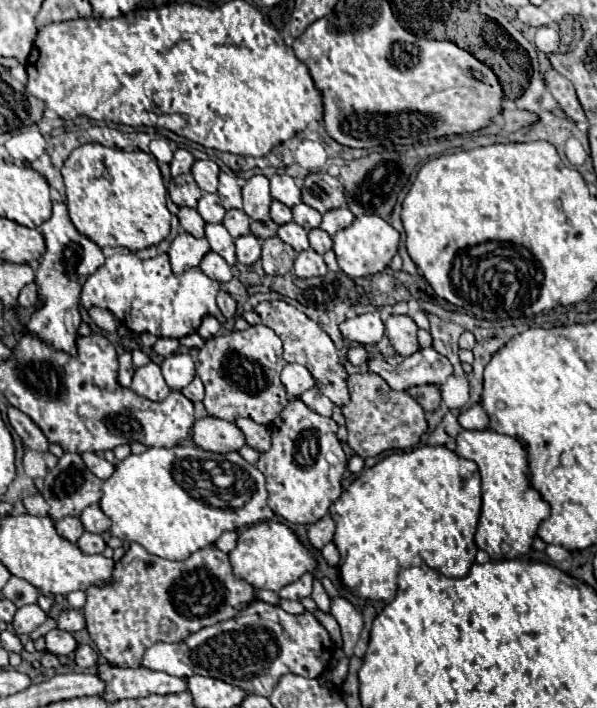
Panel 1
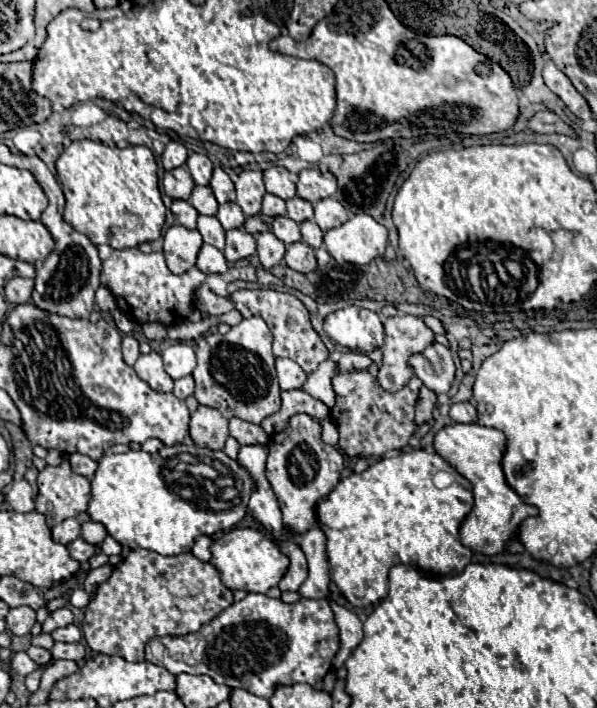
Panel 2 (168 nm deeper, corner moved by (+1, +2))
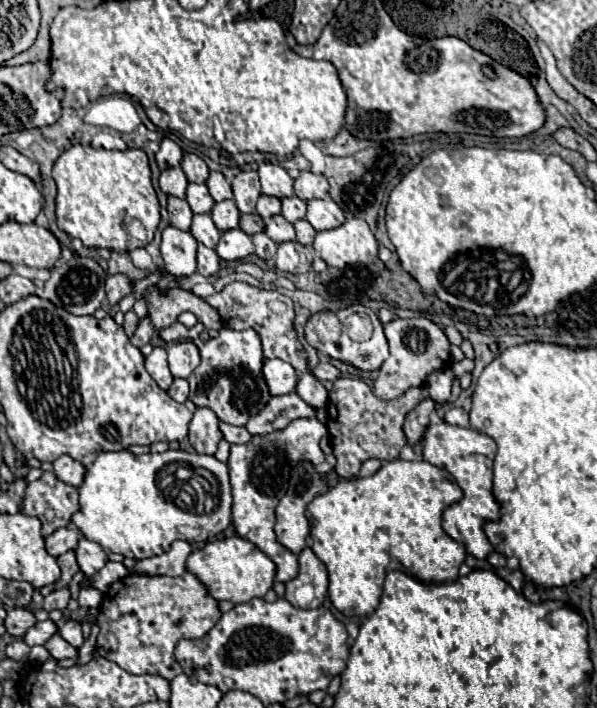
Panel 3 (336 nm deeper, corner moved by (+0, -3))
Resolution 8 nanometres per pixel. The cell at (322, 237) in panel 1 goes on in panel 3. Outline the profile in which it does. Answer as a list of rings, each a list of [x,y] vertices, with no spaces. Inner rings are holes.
[[[298,220],[294,222],[294,228],[296,228],[296,240],[300,244],[312,244],[314,236],[316,236],[316,230],[310,226],[308,220]]]

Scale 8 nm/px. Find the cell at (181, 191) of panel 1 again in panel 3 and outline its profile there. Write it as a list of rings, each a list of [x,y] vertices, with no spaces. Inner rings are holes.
[[[180,166],[176,168],[166,168],[160,172],[160,190],[168,196],[178,196],[178,198],[184,198],[186,194],[186,186],[188,186],[188,180],[186,180],[186,174],[182,172]]]

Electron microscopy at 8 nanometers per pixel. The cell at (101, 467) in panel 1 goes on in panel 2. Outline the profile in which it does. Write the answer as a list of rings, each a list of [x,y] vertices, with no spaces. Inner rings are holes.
[[[73,453],[69,455],[69,463],[71,463],[71,469],[79,475],[85,475],[87,479],[93,477],[93,471],[97,471],[97,463],[93,459],[89,459],[87,455],[81,455],[81,453]]]

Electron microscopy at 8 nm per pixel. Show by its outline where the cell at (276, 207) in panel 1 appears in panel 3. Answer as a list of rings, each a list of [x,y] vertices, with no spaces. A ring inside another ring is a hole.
[[[262,194],[262,196],[258,198],[256,212],[258,212],[262,218],[276,216],[276,214],[280,214],[280,200],[274,198],[274,196],[266,196],[266,194]]]

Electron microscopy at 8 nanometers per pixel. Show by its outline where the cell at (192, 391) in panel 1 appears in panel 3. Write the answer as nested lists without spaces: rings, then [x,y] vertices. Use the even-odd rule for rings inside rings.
[[[174,378],[172,386],[168,388],[168,394],[176,400],[176,402],[184,402],[188,398],[188,382],[184,378]]]

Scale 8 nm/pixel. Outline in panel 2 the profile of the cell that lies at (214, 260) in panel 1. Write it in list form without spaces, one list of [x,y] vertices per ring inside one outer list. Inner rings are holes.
[[[203,245],[201,251],[199,251],[199,257],[197,257],[197,267],[205,273],[205,275],[221,275],[225,273],[229,267],[227,267],[227,259],[225,255],[215,249],[213,245]]]

